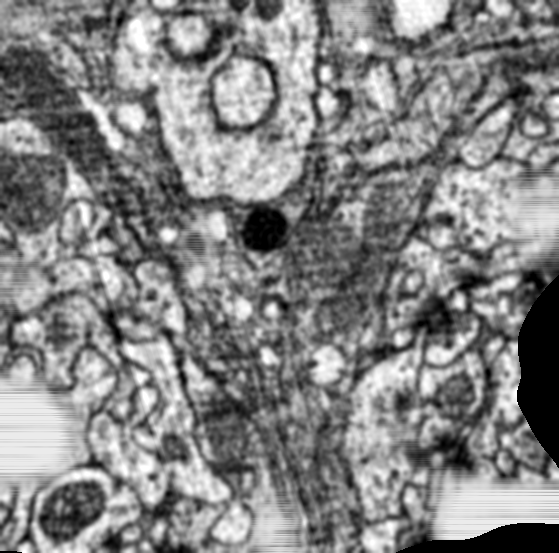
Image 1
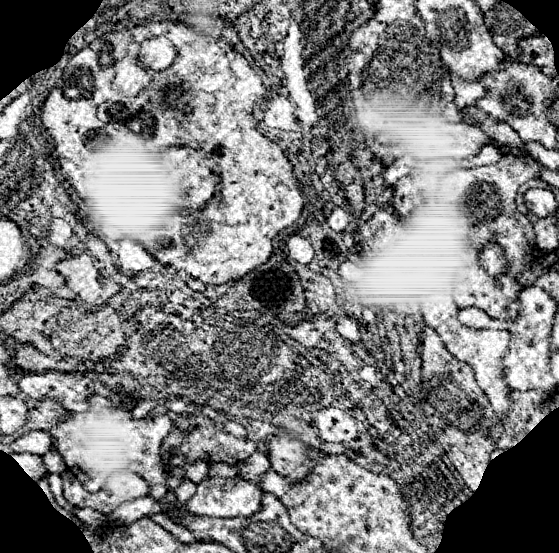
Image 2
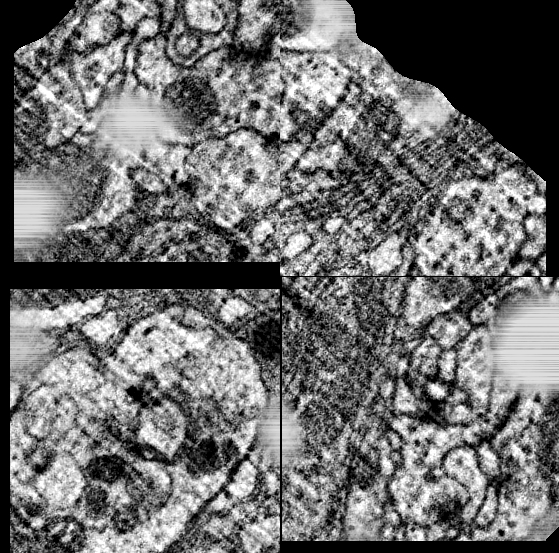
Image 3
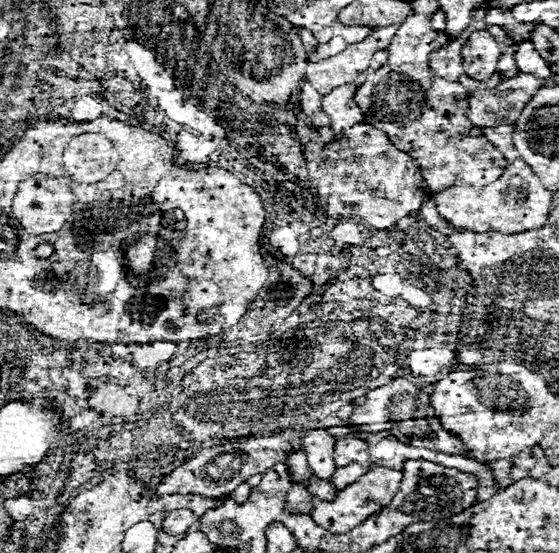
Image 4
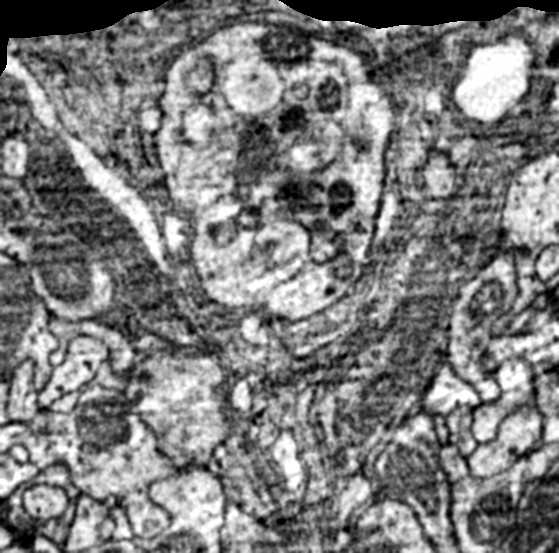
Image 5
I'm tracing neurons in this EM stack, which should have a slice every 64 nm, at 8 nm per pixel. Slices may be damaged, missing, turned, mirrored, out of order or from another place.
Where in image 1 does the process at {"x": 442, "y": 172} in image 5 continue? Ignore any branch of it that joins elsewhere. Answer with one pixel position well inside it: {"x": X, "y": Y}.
{"x": 379, "y": 86}

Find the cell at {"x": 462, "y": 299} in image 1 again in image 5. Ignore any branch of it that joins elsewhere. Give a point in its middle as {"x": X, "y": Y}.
{"x": 447, "y": 392}

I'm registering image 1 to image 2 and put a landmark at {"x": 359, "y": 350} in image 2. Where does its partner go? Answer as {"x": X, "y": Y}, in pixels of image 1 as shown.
{"x": 252, "y": 339}

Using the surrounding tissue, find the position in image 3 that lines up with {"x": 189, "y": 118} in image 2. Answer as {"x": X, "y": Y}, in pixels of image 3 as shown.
{"x": 101, "y": 424}

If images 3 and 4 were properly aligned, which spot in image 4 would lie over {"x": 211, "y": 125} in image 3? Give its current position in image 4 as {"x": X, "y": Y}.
{"x": 394, "y": 128}

